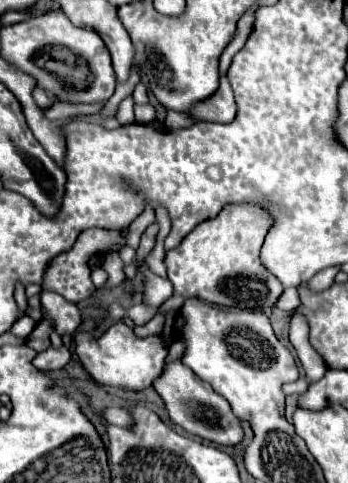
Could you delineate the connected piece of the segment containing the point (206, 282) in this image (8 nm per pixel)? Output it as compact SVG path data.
M238 204L226 206L216 218L210 218L198 224L176 250L166 252L168 280L174 287L173 296L165 301L159 313L143 326L135 326L134 333L139 338L162 334L168 311L179 309L190 296L206 300L220 306L238 306L238 308L272 308L278 296L282 294L282 284L260 264L260 246L272 218L258 206Z

